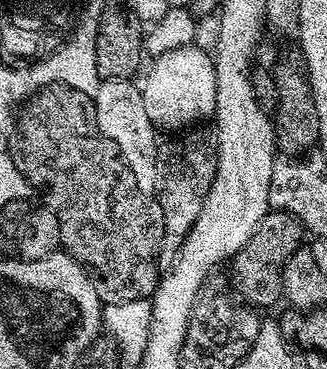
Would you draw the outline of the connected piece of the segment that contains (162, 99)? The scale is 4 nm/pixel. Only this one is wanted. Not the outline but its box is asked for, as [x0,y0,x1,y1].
[143,45,217,130]

